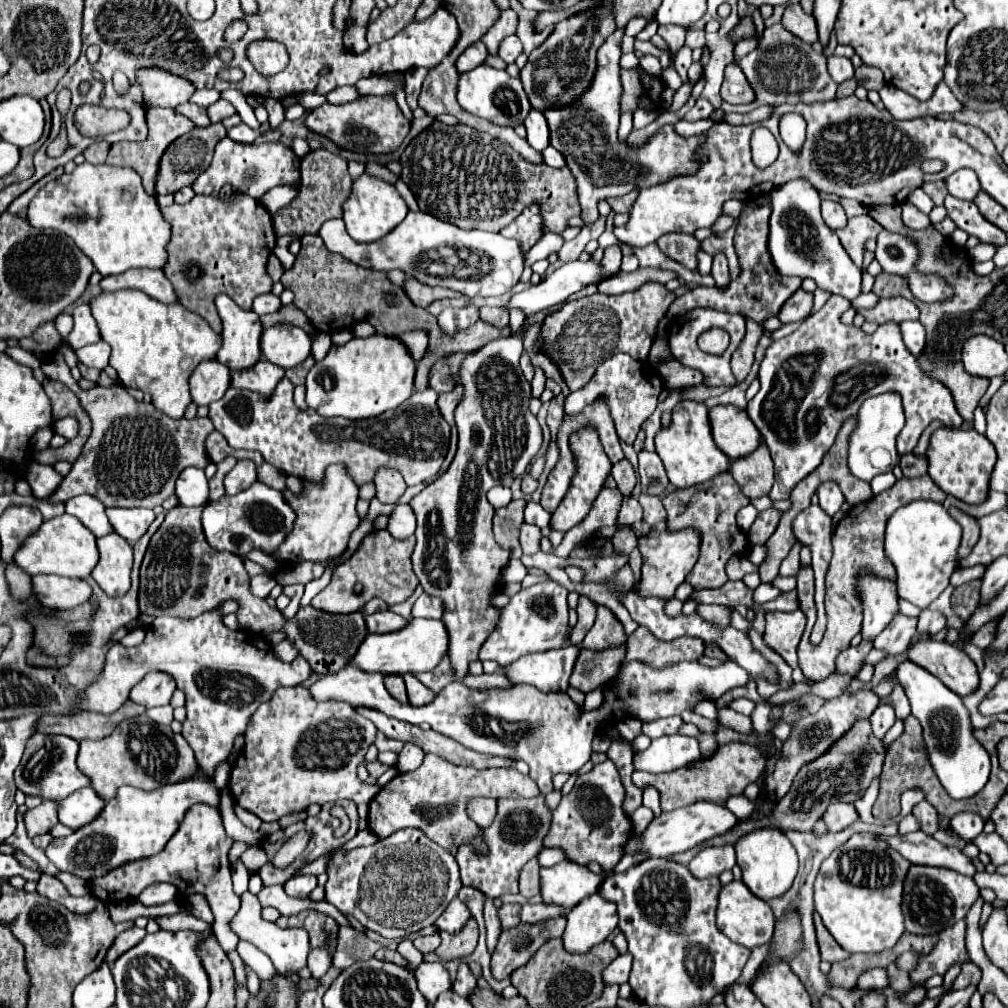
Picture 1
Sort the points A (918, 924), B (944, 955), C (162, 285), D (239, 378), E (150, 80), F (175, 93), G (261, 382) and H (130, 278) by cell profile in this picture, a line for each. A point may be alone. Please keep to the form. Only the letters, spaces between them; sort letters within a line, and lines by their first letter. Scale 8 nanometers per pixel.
A
B
C H
D G
E F

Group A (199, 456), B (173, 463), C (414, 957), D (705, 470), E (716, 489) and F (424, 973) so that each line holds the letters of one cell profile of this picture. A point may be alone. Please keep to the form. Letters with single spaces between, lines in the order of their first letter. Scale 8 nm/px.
A B
C
D
E
F

